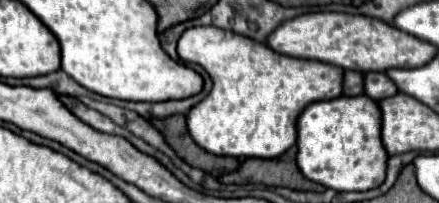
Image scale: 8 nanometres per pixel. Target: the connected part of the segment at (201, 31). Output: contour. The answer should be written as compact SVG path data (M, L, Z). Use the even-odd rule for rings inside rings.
M195 26L183 32L177 52L185 62L197 62L215 80L211 94L193 106L187 114L187 128L191 138L211 154L235 158L277 158L289 150L297 140L297 118L311 104L343 94L343 70L317 60L289 58L273 52L267 44L249 40L247 36L219 30L217 26Z

